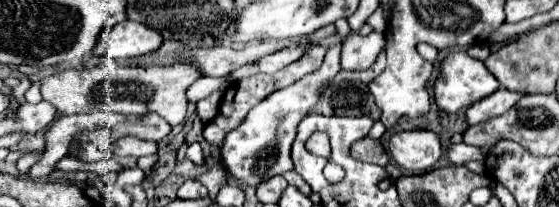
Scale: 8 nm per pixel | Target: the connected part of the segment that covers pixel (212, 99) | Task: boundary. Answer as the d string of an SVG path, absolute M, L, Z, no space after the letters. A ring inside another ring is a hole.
M217 90L217 92L213 92L213 94L209 94L207 98L203 98L203 100L199 100L197 102L197 114L199 114L199 118L201 120L211 120L213 116L215 116L215 112L217 112L217 108L219 108L219 102L221 102L221 98L223 98L223 92L225 90Z

